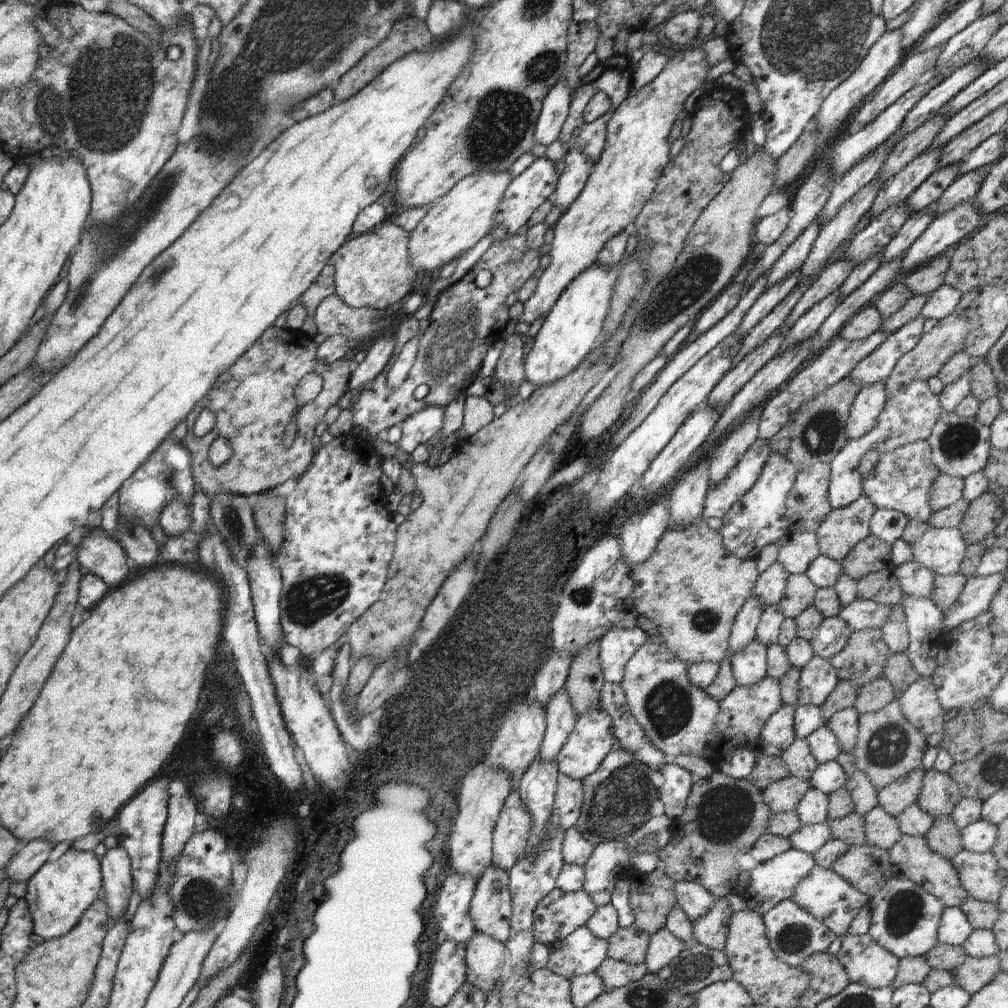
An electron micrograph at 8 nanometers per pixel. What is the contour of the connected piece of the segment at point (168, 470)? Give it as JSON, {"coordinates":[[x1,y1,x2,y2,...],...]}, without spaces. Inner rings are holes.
{"coordinates":[[168,434,162,444,148,456,148,460,136,468,136,472,119,488,119,514,132,524,140,524,149,531,156,526,160,510,164,510,172,500,189,506,197,488,192,474,191,454,175,442]]}

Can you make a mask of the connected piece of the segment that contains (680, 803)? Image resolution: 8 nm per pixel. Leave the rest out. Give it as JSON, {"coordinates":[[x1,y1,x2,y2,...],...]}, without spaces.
{"coordinates":[[669,761,658,772,664,776,665,780,663,786,659,788,659,798,664,802,665,815,671,820,680,818,680,815,684,814,691,793,692,774,680,765,674,765]]}

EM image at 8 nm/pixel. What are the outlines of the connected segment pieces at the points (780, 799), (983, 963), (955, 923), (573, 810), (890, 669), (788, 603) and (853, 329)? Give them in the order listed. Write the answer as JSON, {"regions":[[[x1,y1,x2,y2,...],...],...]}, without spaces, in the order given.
{"regions":[[[788,775,761,790,762,800,770,806,772,813,790,812,795,810,796,804,802,800,808,789,810,784,807,780]],[[967,955,964,964,958,966,952,973,955,984,972,995,980,992,988,982,992,982,992,978,1000,970,1002,968,1000,968,998,955,986,958,974,958]],[[944,907,938,926,937,939,939,944,963,946,973,930,973,926,968,922,962,910,956,907]],[[559,773,557,782,552,816,555,824,565,831,578,822,584,790,582,790,582,781,574,780,562,773]],[[900,652,900,654,889,655,883,668,883,677,894,689,895,698,899,699,901,694,904,694,904,691,920,676,914,670,912,662,908,660,907,653]],[[806,573,788,575,784,596,777,602,777,609,783,618,795,619,813,604,817,588]],[[873,304,868,305,860,309,842,326,838,336,850,342,864,340,878,331,882,320,876,307]]]}

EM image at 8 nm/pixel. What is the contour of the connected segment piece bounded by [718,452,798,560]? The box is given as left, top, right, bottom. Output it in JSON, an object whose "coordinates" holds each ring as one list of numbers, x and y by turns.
{"coordinates":[[770,452,756,484,738,502,734,502,724,518,721,518,722,526,718,531,722,536,724,548,730,554,734,554,736,558,756,560,764,546,778,542,784,534,788,533,789,520,786,518,785,500,794,486,797,474,798,470,790,460,776,452]]}

